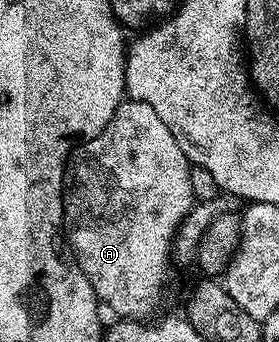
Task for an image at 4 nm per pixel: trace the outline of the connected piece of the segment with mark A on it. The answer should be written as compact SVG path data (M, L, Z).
M130 98L124 99L123 103L117 106L113 118L105 126L105 130L101 130L101 134L97 134L97 138L82 141L72 151L63 177L63 231L65 240L75 263L79 265L85 278L89 278L96 296L106 307L108 304L116 312L114 314L116 317L143 320L156 315L155 307L158 306L159 299L163 296L163 283L167 280L167 263L171 264L173 260L171 243L176 236L176 229L197 203L193 192L193 183L190 181L191 168L191 161L187 159L181 146L177 146L177 138L173 138L169 126L165 126L165 122L161 122L161 118L157 118L157 110L153 110L153 106L149 106L149 102Z

